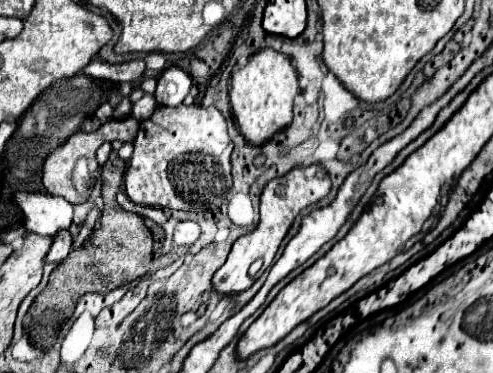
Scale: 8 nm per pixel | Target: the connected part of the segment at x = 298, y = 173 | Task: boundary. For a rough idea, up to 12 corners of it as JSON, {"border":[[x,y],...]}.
{"border":[[309,164],[271,180],[261,220],[233,244],[213,276],[223,296],[247,290],[271,262],[303,208],[331,178]]}

